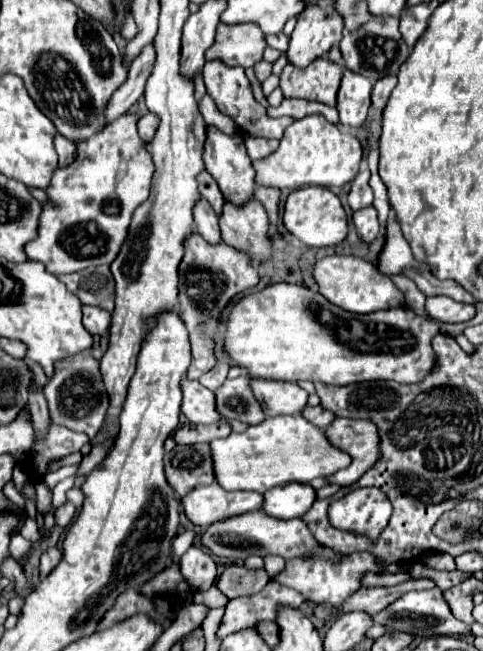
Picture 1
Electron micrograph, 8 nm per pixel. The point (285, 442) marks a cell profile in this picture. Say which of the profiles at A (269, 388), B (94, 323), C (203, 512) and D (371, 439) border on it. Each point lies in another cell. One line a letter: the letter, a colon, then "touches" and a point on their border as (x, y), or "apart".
A: touches (283, 414)
B: apart
C: touches (237, 490)
D: touches (337, 448)

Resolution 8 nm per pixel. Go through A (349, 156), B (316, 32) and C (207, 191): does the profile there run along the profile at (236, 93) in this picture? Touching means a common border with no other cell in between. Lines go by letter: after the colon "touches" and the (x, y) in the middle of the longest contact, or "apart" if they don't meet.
A: touches (285, 129)
B: apart
C: apart

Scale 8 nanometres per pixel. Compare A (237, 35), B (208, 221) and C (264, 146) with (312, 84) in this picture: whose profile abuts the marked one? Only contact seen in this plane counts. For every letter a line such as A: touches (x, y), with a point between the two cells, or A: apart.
A: apart
B: apart
C: apart

